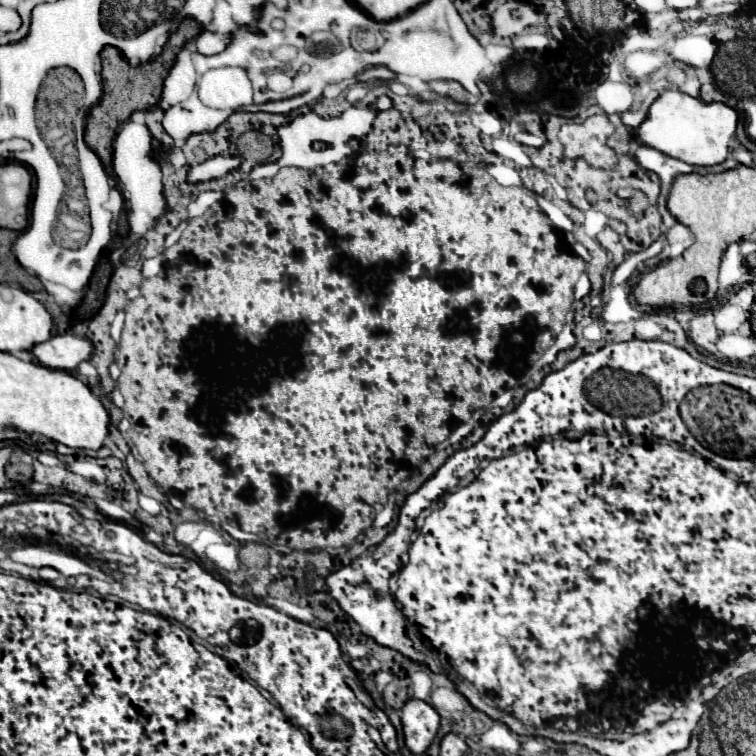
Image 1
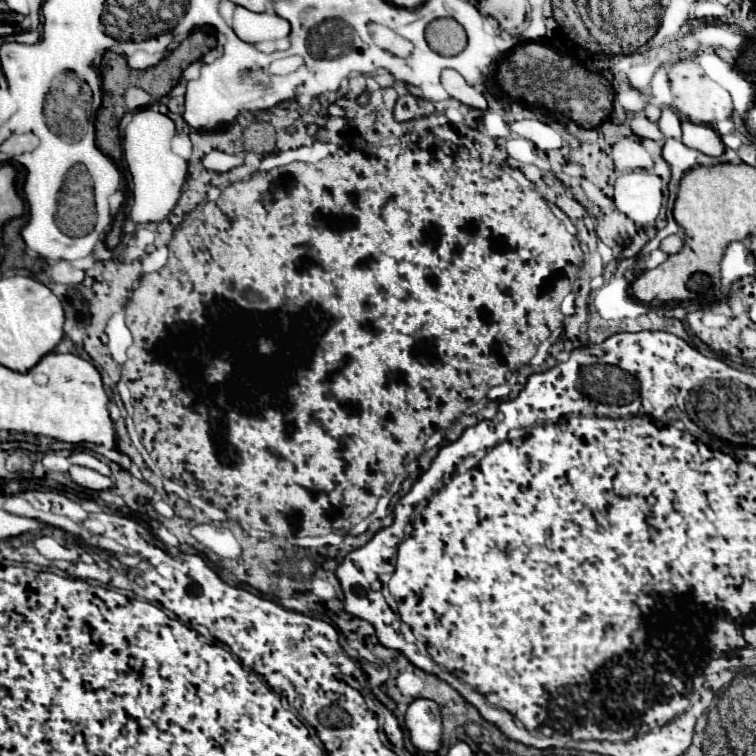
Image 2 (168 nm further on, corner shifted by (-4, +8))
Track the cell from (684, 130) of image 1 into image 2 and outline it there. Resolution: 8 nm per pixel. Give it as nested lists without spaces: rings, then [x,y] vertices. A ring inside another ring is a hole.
[[[682,122],[682,142],[688,148],[694,148],[702,154],[708,156],[720,156],[724,152],[724,142],[722,138],[716,134],[714,128],[704,126],[704,124],[694,124],[694,122]]]

